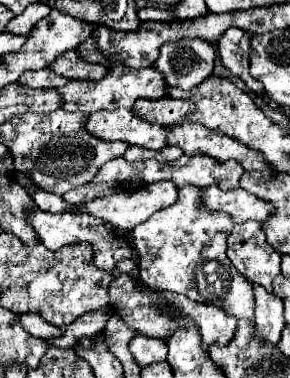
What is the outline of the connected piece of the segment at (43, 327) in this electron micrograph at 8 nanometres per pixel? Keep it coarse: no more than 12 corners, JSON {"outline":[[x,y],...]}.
{"outline":[[21,315],[21,325],[39,339],[55,339],[63,329],[39,315]]}

